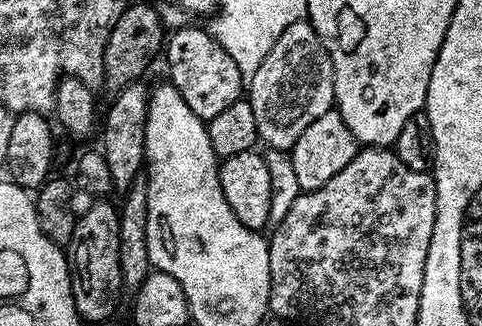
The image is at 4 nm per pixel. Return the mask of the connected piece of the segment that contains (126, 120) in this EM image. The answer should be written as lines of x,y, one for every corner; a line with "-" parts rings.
141,80
132,82
131,85
125,85
118,93
113,94
110,106
105,106
104,116
100,121
100,133
102,129
102,144
100,150
108,163
109,174
112,177
114,189
125,191
134,186
134,182
139,180
146,164
146,120
148,119
148,103
150,102
150,89
142,86

